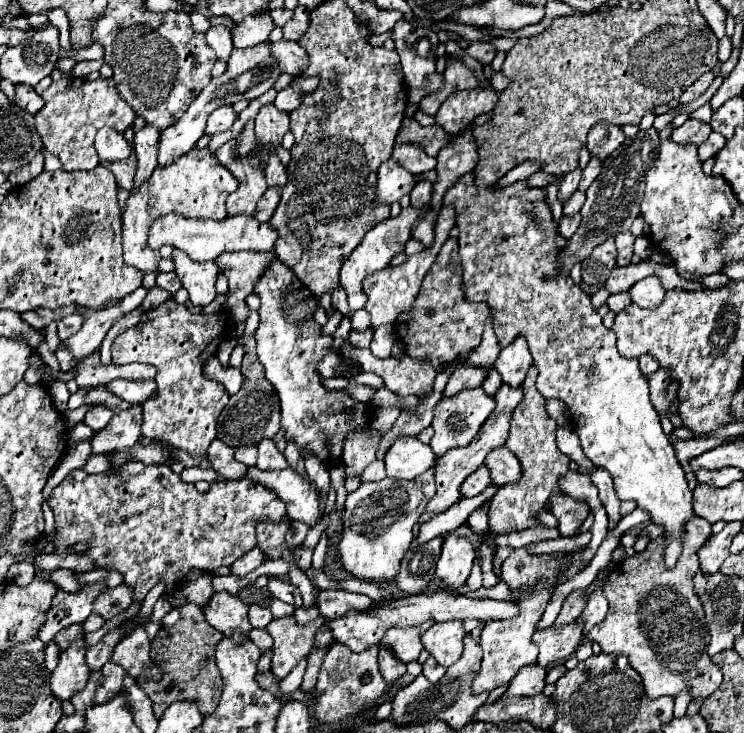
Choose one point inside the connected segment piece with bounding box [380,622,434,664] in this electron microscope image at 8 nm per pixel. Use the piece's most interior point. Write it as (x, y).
(406, 643)

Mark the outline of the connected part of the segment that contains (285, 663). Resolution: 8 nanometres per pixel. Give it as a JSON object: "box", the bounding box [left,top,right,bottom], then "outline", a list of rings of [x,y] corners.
{"box":[268,616,324,678],"outline":[[[318,616],[316,620],[298,626],[296,618],[278,618],[268,624],[268,634],[274,640],[272,646],[272,672],[278,678],[286,678],[288,672],[304,658],[308,658],[312,650],[312,638],[316,630],[324,624],[324,618]]]}

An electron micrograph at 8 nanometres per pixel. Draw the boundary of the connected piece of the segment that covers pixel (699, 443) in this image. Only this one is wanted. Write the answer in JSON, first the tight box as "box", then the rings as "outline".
{"box":[670,432,728,491],"outline":[[[672,432],[672,434],[670,434],[670,442],[672,442],[672,446],[674,446],[674,452],[676,452],[678,462],[680,462],[682,468],[684,468],[689,488],[693,491],[698,482],[691,471],[690,460],[692,460],[694,456],[700,456],[704,450],[708,452],[708,450],[718,448],[720,444],[726,444],[726,442],[728,442],[728,436],[724,436],[724,438],[702,438],[702,440],[680,440],[680,438]]]}

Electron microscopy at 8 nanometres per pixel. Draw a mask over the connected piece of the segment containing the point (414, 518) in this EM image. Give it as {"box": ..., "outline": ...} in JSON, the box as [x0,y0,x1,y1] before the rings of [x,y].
{"box":[336,468,434,582],"outline":[[[434,468],[416,480],[392,480],[384,478],[378,482],[362,482],[356,492],[348,494],[344,504],[358,504],[364,508],[344,508],[342,512],[342,538],[336,546],[340,568],[362,582],[392,582],[400,572],[400,562],[408,552],[414,534],[412,528],[426,510],[426,504],[434,496],[432,484]]]}

